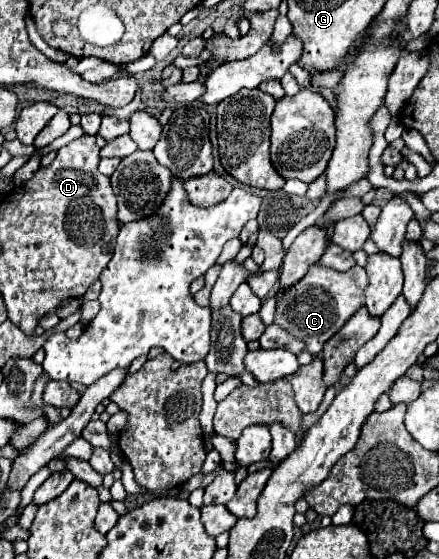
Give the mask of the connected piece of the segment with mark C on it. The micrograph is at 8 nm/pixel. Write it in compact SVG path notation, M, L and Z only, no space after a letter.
M313 264L307 270L305 278L297 282L297 286L291 286L289 290L279 290L275 294L275 324L295 338L301 338L311 354L319 354L323 350L323 344L349 320L351 314L355 314L365 304L365 286L367 274L361 266L353 266L353 270L347 272L337 272L327 266Z

